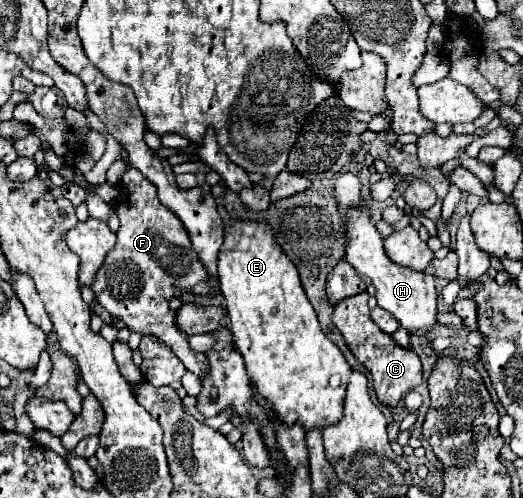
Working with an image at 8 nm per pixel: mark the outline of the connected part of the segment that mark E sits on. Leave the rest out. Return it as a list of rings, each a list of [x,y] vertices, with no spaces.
[[[234,220],[224,232],[218,282],[230,314],[236,350],[244,356],[258,394],[274,404],[274,412],[286,424],[300,422],[306,430],[336,424],[342,416],[352,368],[340,348],[322,332],[294,262],[276,246],[272,226],[264,220]]]

